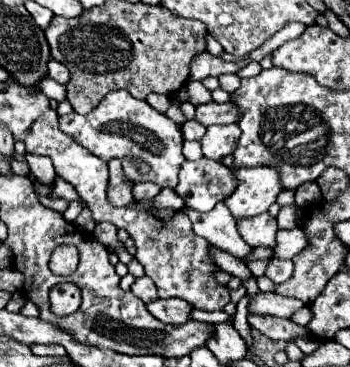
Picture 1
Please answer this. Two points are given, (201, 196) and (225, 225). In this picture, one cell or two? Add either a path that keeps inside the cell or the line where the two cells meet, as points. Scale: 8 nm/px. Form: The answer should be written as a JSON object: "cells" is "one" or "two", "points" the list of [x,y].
{"cells":"two","points":[[185,207],[190,208],[191,210],[196,210],[197,212],[205,213],[210,212],[218,203],[224,202]]}

